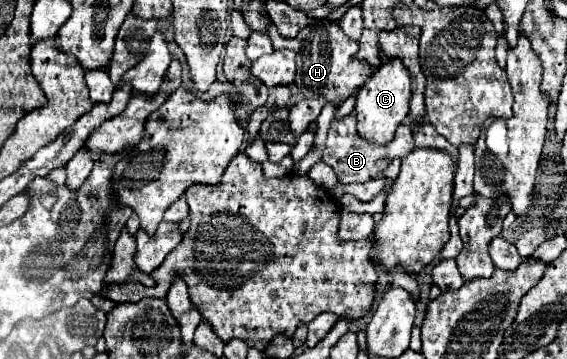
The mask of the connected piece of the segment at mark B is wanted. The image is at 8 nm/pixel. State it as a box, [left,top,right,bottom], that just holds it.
[323,115,415,183]

